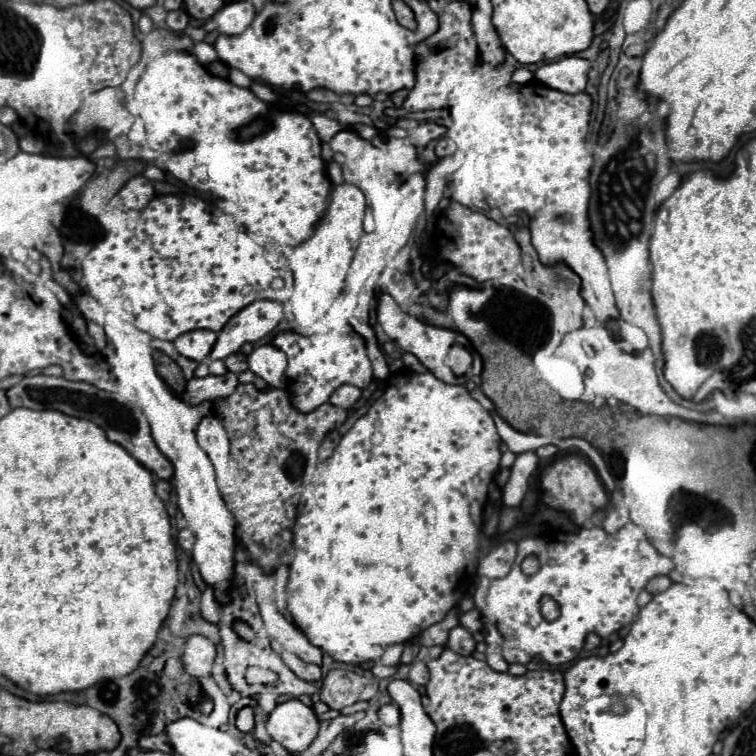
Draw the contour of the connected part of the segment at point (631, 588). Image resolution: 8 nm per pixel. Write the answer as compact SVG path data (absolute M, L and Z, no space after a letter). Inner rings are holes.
M633 522L625 524L615 534L607 534L603 528L595 526L581 528L563 540L559 540L559 534L525 538L519 542L511 572L491 582L487 614L497 616L497 630L509 648L521 648L529 656L549 664L565 664L577 658L589 632L607 638L611 632L631 624L639 614L639 592L651 578L669 574L671 570L673 560L661 556L647 540L645 532ZM597 550L603 550L603 558L597 558ZM529 554L537 556L541 564L539 572L533 576L521 572L521 562ZM543 596L551 596L561 608L561 616L553 622L541 616L539 600Z

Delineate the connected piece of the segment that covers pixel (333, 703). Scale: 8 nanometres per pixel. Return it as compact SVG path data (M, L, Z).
M337 668L331 670L323 680L321 700L333 710L341 710L359 700L371 700L377 694L377 690L379 690L377 678L367 678L357 672Z

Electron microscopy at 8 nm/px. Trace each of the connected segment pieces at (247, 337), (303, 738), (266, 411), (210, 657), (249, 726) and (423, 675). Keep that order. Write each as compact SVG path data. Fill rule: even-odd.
M257 300L237 312L219 332L217 342L209 354L211 360L225 360L235 354L241 344L259 342L279 326L283 306L273 300Z
M287 700L277 704L267 720L269 738L279 742L291 754L305 752L319 732L315 712L301 700Z
M239 384L237 390L231 396L223 398L223 400L217 400L215 406L217 406L215 408L217 416L211 414L207 418L201 418L201 422L197 426L197 442L213 462L218 485L223 487L223 500L227 502L229 510L233 512L233 516L237 520L237 538L241 540L243 548L251 554L255 564L265 574L273 574L279 566L283 565L287 566L290 572L291 562L293 562L293 556L295 556L295 551L293 551L293 524L295 524L295 518L299 518L297 508L303 502L303 494L305 494L307 486L313 482L319 468L325 464L325 460L319 458L319 446L329 432L337 432L342 438L345 434L340 433L347 433L351 429L348 425L353 426L359 417L353 418L353 409L337 408L329 402L323 404L321 408L317 408L317 412L301 414L291 406L285 390L273 388L273 390L261 392L253 384ZM307 430L311 430L313 436L307 436Z
M191 636L185 644L183 668L191 676L209 676L215 660L215 644L205 636Z
M243 708L239 714L237 714L237 728L241 732L253 732L253 708Z
M413 662L411 670L409 670L409 680L413 684L425 686L427 680L429 680L429 668L427 668L427 664L425 662Z

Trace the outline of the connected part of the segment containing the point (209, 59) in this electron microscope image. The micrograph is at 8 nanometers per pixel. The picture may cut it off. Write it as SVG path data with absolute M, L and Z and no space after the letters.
M204 41L195 44L193 54L202 65L208 65L219 60L214 46Z

